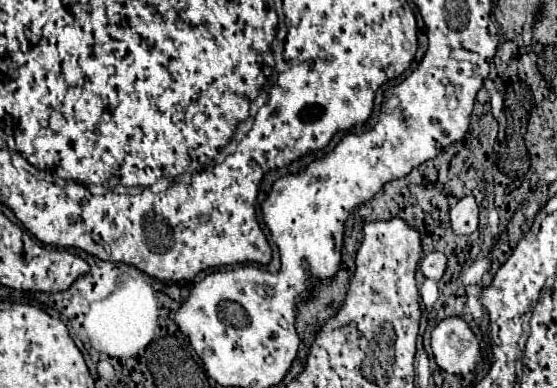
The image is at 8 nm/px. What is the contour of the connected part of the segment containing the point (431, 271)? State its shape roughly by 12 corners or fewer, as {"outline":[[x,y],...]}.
{"outline":[[441,252],[427,254],[421,260],[425,278],[439,280],[447,258]]}

